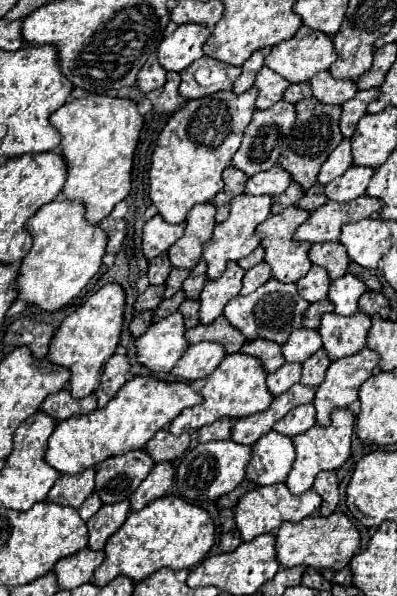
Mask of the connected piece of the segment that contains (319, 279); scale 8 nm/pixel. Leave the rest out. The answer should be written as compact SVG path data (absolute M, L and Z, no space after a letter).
M311 266L311 270L303 278L299 278L295 284L297 284L299 296L305 298L309 304L327 298L329 276L319 266Z

